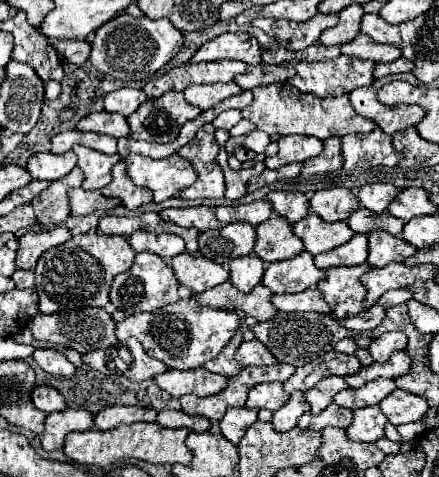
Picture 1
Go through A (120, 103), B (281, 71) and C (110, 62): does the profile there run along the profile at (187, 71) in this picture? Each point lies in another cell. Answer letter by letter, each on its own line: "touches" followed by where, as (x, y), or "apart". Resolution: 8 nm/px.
A: touches (145, 94)
B: touches (241, 73)
C: touches (152, 77)

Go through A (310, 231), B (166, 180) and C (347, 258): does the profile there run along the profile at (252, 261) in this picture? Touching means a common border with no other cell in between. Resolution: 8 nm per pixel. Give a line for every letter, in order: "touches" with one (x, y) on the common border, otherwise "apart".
A: apart
B: apart
C: apart

